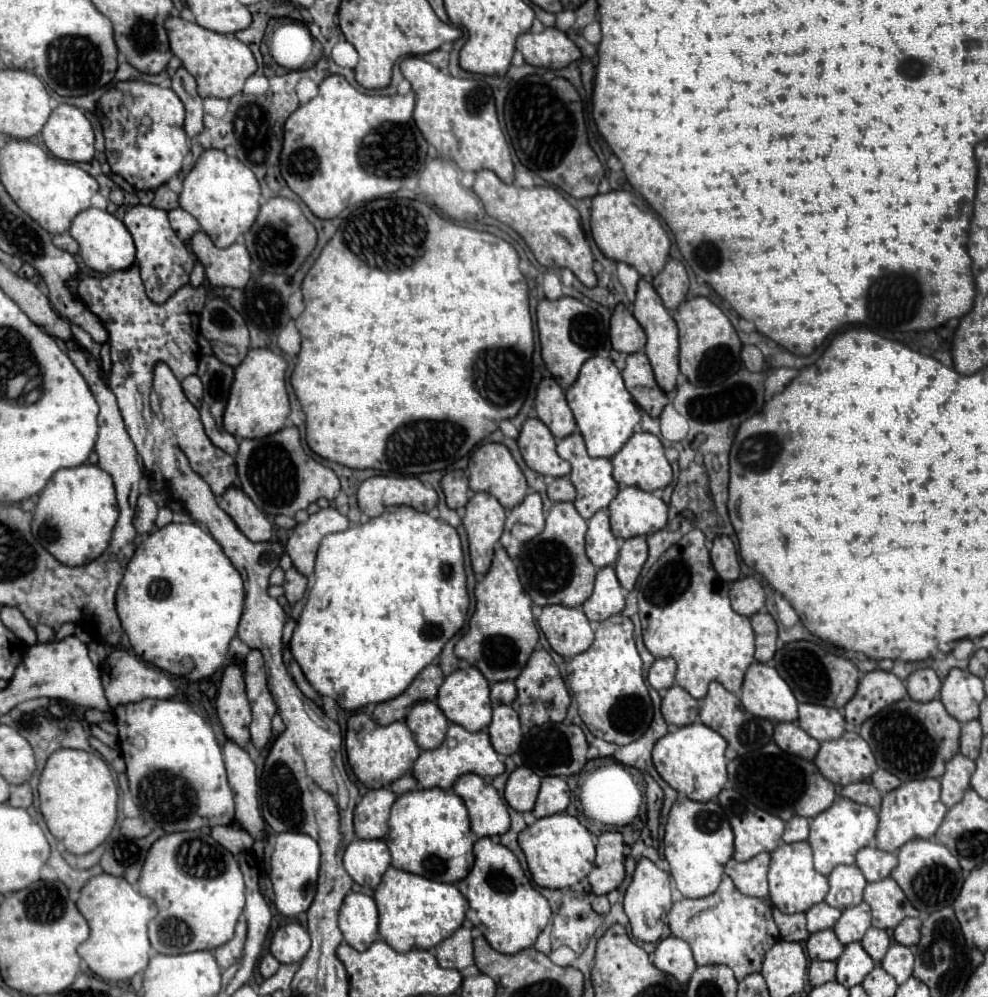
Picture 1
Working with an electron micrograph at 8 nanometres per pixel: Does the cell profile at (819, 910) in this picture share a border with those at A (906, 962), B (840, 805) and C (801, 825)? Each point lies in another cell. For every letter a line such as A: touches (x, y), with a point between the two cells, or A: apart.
A: apart
B: apart
C: apart

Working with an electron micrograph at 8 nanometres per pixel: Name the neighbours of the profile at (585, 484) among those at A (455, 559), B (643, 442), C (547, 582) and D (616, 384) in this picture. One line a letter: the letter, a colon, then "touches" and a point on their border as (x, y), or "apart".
A: apart
B: touches (611, 471)
C: touches (578, 513)
D: touches (586, 447)

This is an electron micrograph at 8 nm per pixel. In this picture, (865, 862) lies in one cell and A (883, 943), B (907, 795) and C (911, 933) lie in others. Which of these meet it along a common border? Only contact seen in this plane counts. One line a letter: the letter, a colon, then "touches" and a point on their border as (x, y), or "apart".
A: apart
B: touches (883, 850)
C: apart

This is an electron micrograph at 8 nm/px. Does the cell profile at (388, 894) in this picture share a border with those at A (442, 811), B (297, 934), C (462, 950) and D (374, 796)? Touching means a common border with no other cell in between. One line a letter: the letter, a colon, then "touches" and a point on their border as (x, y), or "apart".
A: touches (422, 876)
B: apart
C: touches (448, 936)
D: apart

